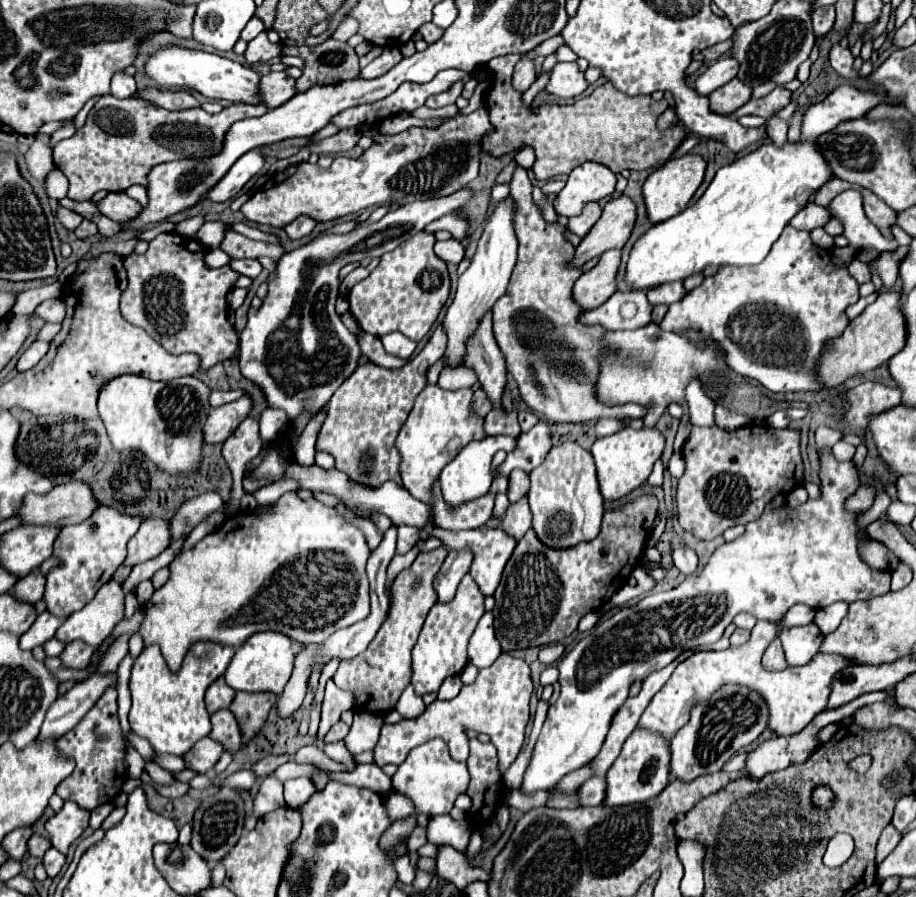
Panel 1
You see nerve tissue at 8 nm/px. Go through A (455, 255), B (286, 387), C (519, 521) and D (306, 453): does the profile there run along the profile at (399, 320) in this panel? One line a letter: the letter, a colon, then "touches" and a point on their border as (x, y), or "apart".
A: touches (438, 256)
B: touches (402, 242)
C: apart
D: apart

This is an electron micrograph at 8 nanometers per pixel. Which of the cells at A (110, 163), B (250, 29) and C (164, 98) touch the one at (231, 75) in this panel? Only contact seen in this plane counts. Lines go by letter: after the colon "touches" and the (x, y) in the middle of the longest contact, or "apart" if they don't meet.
A: touches (247, 104)
B: apart
C: touches (168, 88)

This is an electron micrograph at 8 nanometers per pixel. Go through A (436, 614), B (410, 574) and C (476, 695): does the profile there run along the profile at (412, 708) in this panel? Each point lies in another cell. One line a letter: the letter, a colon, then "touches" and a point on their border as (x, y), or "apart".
A: touches (414, 690)
B: touches (400, 695)
C: touches (415, 717)

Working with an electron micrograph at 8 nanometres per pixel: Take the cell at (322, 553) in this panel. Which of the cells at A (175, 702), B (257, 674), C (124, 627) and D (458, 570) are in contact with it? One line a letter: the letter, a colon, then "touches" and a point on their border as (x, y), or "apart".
A: touches (186, 651)
B: touches (268, 630)
C: touches (142, 621)
D: apart

